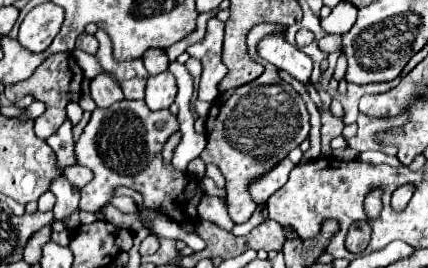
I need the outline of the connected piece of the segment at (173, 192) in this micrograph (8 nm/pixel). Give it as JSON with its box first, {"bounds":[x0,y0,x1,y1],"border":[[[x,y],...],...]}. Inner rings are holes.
{"bounds":[75,99,203,223],"border":[[[123,99],[109,109],[97,107],[91,113],[91,119],[79,141],[75,143],[77,163],[93,171],[93,179],[79,189],[79,209],[95,213],[103,203],[109,201],[115,187],[127,185],[143,195],[145,207],[157,209],[177,223],[195,223],[199,219],[197,205],[203,195],[199,181],[187,173],[175,171],[161,159],[161,147],[173,129],[179,129],[175,115],[171,115],[169,109],[149,111],[145,101]],[[159,121],[163,121],[163,129],[157,129]]]}

